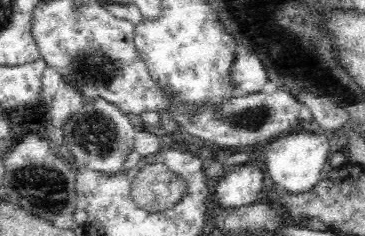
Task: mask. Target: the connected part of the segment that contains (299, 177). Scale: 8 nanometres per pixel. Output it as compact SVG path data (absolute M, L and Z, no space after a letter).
M302 132L284 138L271 140L265 147L262 160L266 163L269 177L274 187L288 195L297 195L311 191L325 177L331 155L331 143L328 133Z

